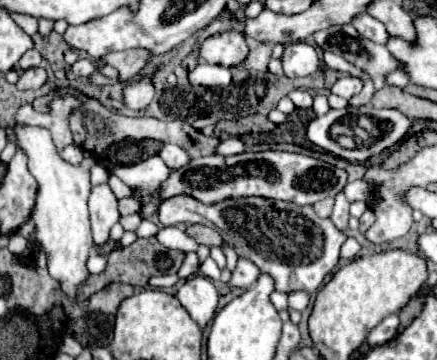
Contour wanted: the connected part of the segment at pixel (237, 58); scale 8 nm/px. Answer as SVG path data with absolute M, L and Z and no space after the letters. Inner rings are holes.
M226 30L208 36L200 44L200 58L204 58L208 64L220 64L230 68L242 64L246 56L248 56L246 36L238 30Z

